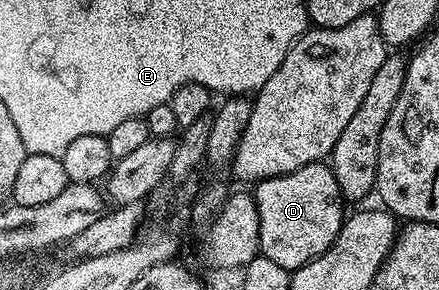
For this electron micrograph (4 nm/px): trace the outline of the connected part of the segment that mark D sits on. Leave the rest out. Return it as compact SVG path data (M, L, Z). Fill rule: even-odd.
M328 163L308 164L282 176L269 176L256 181L255 188L252 197L259 214L260 255L284 268L296 270L326 252L347 219L339 184Z

